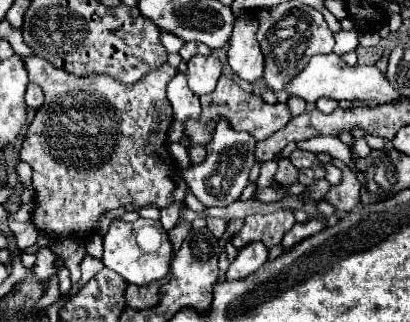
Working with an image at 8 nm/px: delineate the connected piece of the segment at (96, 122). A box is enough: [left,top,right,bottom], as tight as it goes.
[18,57,178,243]

